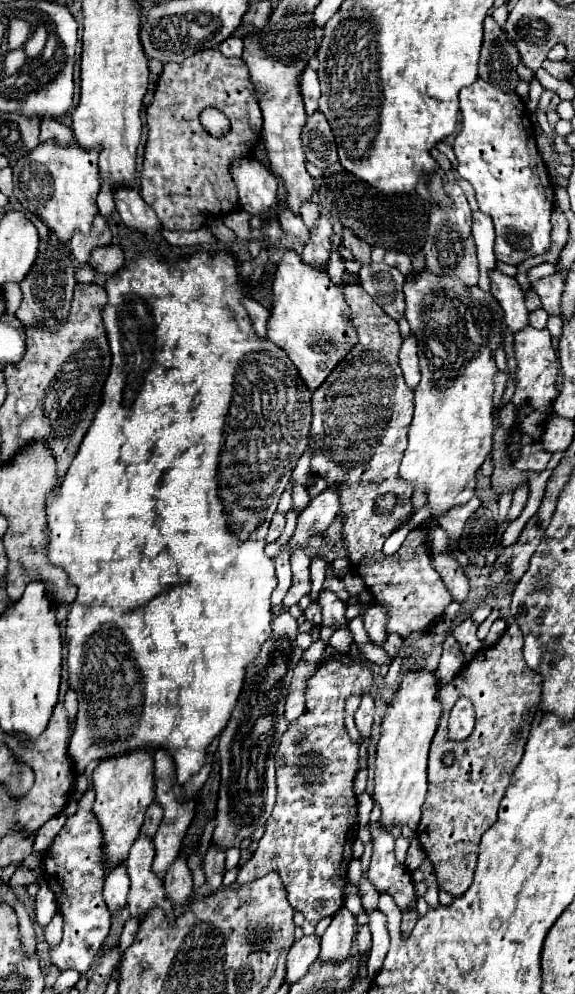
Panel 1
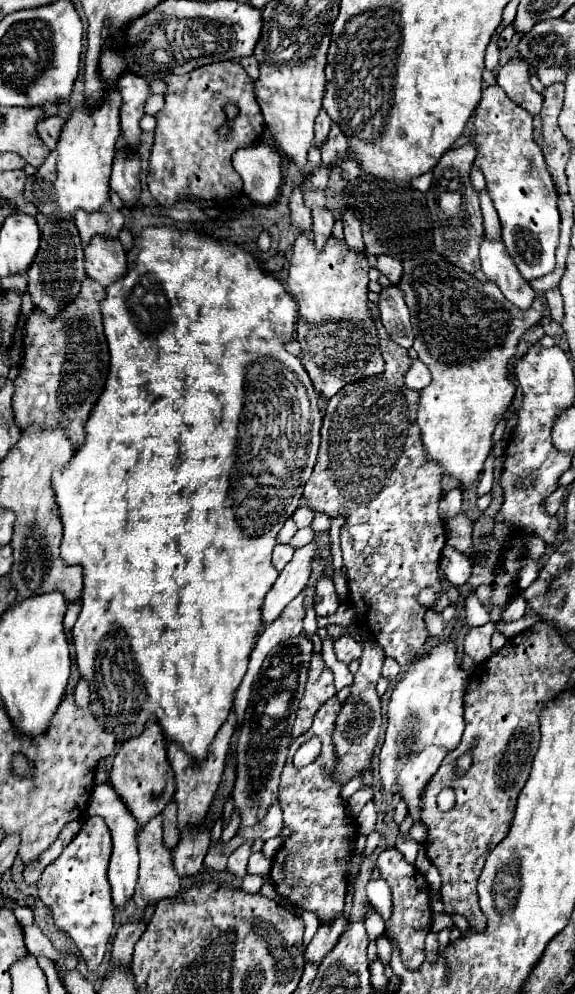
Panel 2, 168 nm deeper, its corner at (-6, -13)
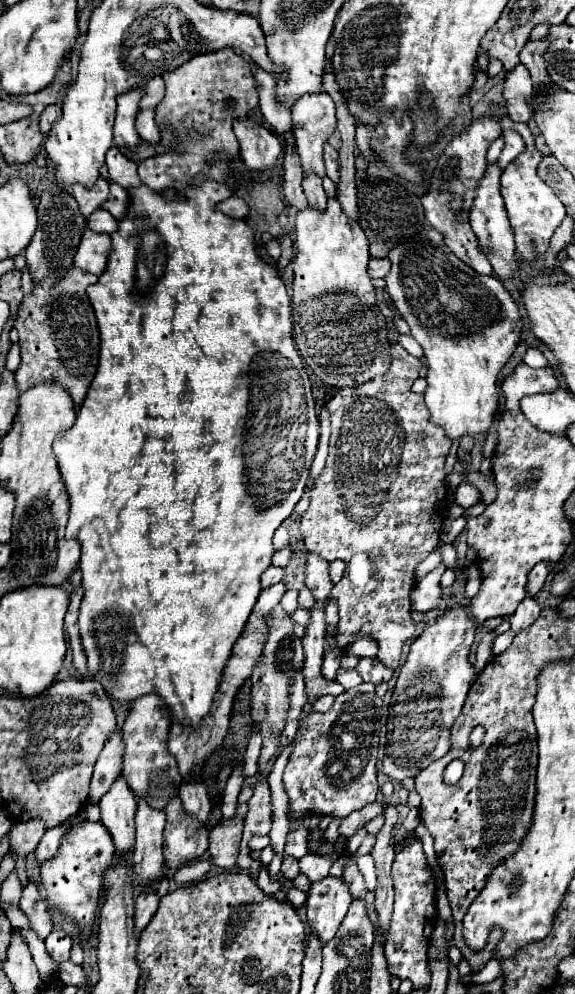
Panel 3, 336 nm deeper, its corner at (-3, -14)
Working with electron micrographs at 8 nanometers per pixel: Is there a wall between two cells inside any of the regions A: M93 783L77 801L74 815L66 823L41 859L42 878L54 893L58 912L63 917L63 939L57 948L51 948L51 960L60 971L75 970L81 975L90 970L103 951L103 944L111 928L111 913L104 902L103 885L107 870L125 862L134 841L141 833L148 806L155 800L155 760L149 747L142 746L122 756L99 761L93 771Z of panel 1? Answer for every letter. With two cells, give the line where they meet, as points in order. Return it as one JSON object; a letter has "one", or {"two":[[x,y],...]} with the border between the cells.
{"A":{"two":[[92,783],[94,789],[93,815],[101,827],[103,855],[107,869]]}}

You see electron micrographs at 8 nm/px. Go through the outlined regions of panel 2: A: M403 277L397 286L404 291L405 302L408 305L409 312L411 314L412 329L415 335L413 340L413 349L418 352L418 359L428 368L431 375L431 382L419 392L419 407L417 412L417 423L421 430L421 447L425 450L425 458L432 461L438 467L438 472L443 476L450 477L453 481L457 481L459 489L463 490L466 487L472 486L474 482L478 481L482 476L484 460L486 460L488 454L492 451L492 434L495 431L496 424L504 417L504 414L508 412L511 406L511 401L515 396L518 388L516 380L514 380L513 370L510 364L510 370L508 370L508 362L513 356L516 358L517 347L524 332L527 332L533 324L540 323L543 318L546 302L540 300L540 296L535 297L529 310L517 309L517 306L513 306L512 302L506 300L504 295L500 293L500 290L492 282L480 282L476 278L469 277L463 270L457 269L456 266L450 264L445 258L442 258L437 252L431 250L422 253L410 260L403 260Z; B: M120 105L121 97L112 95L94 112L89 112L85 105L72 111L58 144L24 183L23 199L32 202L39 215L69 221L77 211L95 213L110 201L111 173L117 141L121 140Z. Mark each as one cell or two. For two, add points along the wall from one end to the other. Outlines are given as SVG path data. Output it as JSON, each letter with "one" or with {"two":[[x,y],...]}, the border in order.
{"A":"one","B":"one"}

